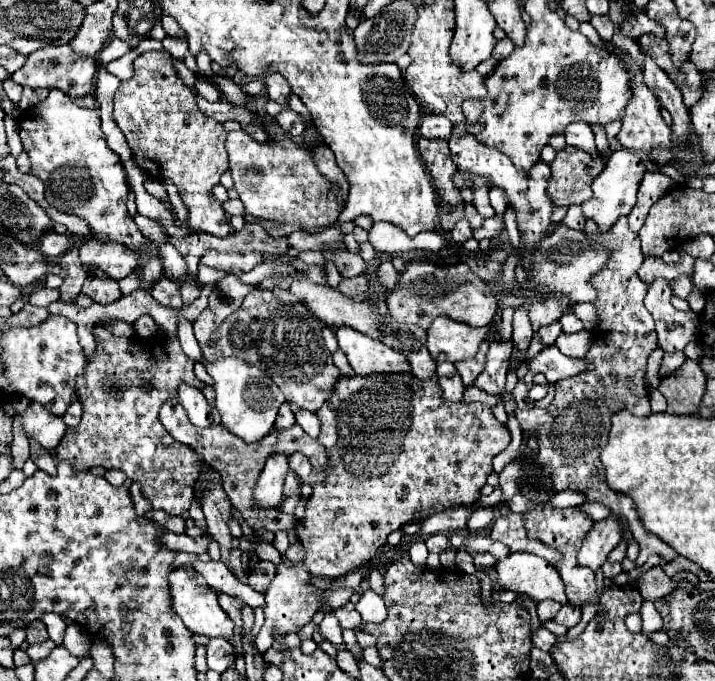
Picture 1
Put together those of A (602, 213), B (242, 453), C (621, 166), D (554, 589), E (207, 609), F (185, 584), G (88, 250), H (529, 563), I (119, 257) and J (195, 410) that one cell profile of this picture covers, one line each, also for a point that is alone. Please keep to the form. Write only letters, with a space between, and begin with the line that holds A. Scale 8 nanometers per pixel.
A C
B
D H
E F
G I
J

